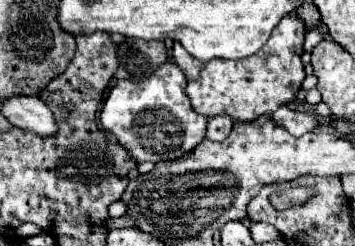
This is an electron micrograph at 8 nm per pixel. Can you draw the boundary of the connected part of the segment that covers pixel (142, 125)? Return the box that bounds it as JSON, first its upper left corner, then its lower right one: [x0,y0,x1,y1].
[99,62,207,162]

